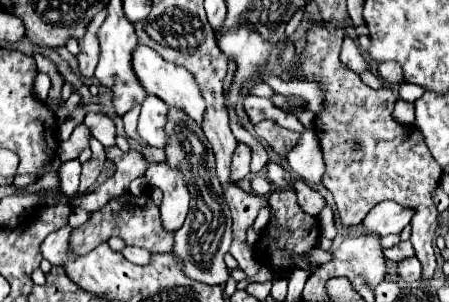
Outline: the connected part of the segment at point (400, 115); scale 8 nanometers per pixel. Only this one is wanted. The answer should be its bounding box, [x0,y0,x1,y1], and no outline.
[393,101,415,125]

